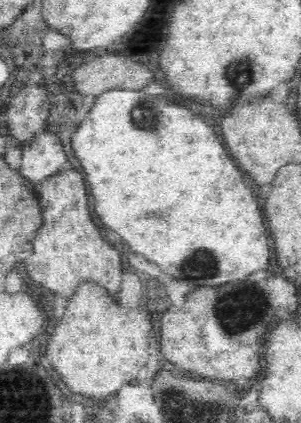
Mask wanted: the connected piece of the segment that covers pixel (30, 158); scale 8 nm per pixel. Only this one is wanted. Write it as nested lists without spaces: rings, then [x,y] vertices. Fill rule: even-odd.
[[[44,126],[35,137],[23,142],[20,173],[35,184],[61,172],[67,161],[58,133],[47,131],[46,128]]]

